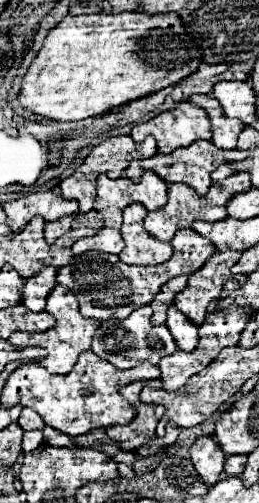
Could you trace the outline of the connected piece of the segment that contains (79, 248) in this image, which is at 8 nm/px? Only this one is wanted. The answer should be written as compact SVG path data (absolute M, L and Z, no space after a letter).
M99 229L93 237L83 237L83 239L75 241L75 245L71 249L75 255L81 255L91 249L103 251L103 253L121 253L123 247L125 247L125 243L117 229Z

